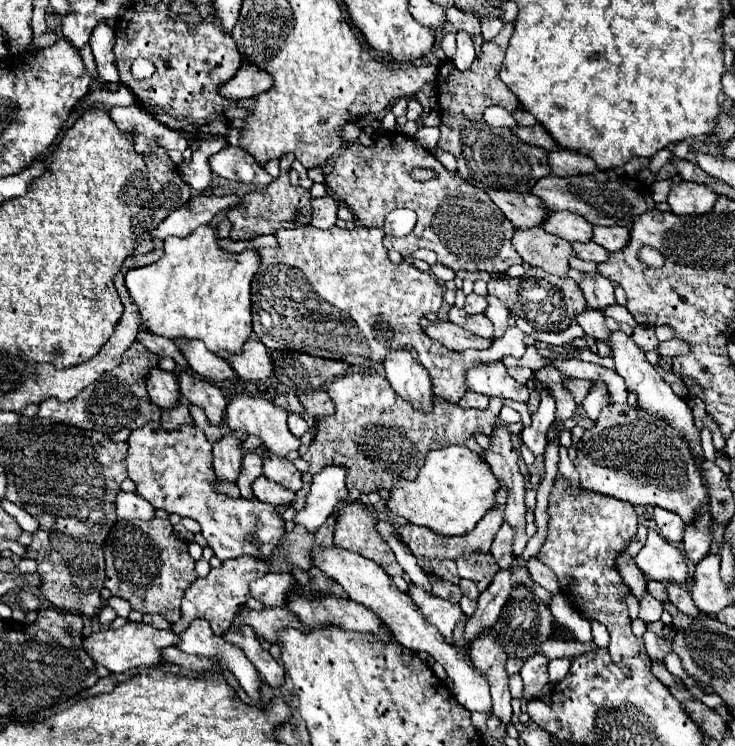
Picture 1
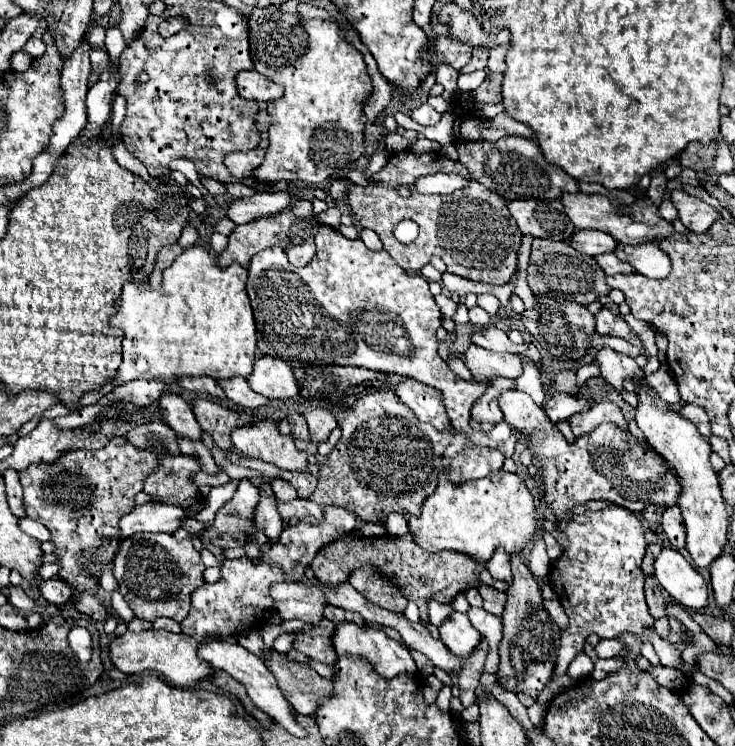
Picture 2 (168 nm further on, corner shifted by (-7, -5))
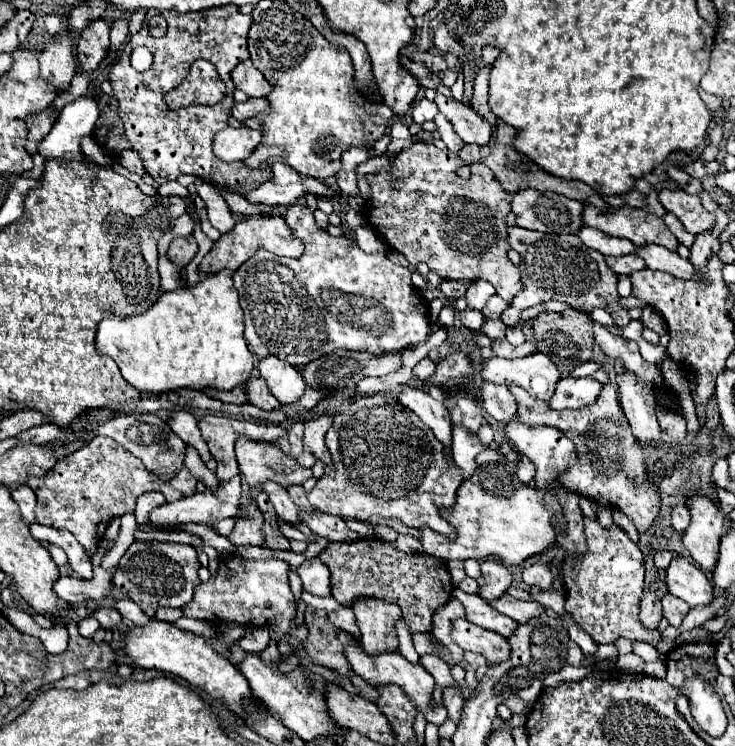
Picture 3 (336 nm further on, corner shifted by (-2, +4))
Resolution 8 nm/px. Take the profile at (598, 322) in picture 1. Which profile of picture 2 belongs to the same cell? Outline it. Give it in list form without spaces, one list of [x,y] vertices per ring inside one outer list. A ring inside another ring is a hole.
[[[612,349],[598,351],[596,361],[600,363],[600,375],[620,393],[624,391],[624,379],[644,379],[642,369],[632,357],[620,355]]]

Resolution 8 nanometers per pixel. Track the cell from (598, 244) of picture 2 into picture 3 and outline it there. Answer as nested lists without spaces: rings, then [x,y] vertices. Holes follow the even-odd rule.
[[[583,226],[577,236],[581,238],[583,244],[587,244],[593,250],[599,250],[605,256],[625,256],[635,250],[635,244],[631,244],[629,240],[613,238],[605,232],[601,232],[597,228],[589,228],[589,226]]]

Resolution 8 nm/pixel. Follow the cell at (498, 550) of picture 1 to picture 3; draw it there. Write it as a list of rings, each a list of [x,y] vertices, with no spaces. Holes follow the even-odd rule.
[[[487,558],[481,564],[481,574],[485,576],[485,586],[479,588],[479,594],[487,600],[505,594],[505,590],[511,586],[511,572],[507,566],[495,558]]]

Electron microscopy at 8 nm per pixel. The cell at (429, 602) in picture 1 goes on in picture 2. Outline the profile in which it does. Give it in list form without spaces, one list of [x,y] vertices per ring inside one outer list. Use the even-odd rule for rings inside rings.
[[[452,613],[440,625],[440,639],[454,655],[470,657],[470,653],[474,653],[474,649],[482,641],[482,635],[472,627],[466,613]]]

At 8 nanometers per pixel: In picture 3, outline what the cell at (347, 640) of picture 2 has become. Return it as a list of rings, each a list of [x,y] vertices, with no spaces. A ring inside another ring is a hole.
[[[357,642],[357,646],[345,644],[345,656],[347,656],[347,660],[349,660],[353,672],[359,674],[361,678],[365,678],[369,684],[373,684],[373,686],[377,686],[377,684],[397,684],[397,686],[401,686],[403,692],[415,702],[415,706],[425,714],[427,722],[443,724],[443,722],[447,720],[445,708],[429,710],[429,706],[427,706],[427,704],[429,704],[429,698],[431,698],[431,694],[433,694],[433,690],[435,690],[435,680],[433,680],[433,676],[431,676],[421,664],[411,664],[409,660],[405,660],[405,656],[403,656],[399,650],[395,650],[395,652],[383,652],[383,654],[379,654],[379,656],[369,656],[369,654],[361,648],[361,644]]]

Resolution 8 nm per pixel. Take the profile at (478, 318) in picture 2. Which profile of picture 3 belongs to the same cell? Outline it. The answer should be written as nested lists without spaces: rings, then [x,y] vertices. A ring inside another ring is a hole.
[[[467,308],[463,312],[459,312],[459,318],[461,318],[461,324],[471,328],[471,330],[479,330],[485,322],[483,318],[483,312],[481,310],[473,310],[473,308]]]

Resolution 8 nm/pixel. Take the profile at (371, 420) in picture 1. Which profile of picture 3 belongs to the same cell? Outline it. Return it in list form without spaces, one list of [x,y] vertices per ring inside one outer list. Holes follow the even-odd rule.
[[[385,394],[357,396],[345,412],[333,416],[333,426],[327,432],[327,448],[333,464],[317,480],[315,488],[307,492],[307,500],[313,508],[361,522],[367,522],[371,516],[399,518],[405,526],[429,526],[443,536],[455,536],[453,528],[441,518],[439,510],[453,506],[455,492],[463,482],[463,470],[451,458],[447,458],[445,448],[433,436],[433,430],[417,420],[409,408],[399,402],[387,402]]]

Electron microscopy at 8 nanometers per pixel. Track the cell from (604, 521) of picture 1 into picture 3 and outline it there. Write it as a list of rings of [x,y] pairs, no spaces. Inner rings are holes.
[[[583,518],[585,522],[585,538],[587,538],[587,552],[571,554],[571,560],[563,562],[563,580],[565,580],[565,610],[569,616],[587,632],[597,644],[613,644],[615,638],[623,636],[629,640],[641,640],[657,646],[663,638],[659,630],[649,630],[639,620],[639,600],[643,594],[643,552],[639,544],[635,544],[627,532],[619,526],[603,528],[595,518]]]

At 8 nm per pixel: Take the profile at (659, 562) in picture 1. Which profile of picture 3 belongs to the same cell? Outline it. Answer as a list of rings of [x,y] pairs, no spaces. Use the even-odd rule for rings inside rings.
[[[675,556],[671,560],[665,570],[665,584],[673,596],[685,600],[691,608],[713,600],[713,586],[707,576],[685,556]]]

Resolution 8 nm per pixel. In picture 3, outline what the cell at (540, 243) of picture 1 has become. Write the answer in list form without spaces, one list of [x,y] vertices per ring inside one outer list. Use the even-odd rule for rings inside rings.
[[[515,226],[509,228],[509,244],[521,254],[519,270],[523,290],[501,314],[501,320],[507,326],[519,322],[519,314],[523,308],[539,306],[547,300],[561,300],[583,312],[591,312],[593,308],[605,308],[615,318],[617,326],[627,326],[631,322],[627,310],[621,308],[617,302],[617,274],[607,268],[605,256],[581,244],[577,234],[541,234]]]

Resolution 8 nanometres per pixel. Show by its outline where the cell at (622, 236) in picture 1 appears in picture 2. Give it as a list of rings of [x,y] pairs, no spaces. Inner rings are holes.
[[[656,243],[618,245],[614,253],[644,277],[664,279],[670,273],[670,257]]]

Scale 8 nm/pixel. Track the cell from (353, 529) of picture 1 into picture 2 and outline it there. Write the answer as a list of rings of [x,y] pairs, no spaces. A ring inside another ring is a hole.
[[[360,567],[350,575],[350,585],[354,589],[358,589],[366,601],[370,601],[376,607],[394,611],[394,613],[402,613],[408,605],[406,597],[402,595],[402,591],[398,587],[394,587],[386,577],[378,575],[376,571],[372,573],[372,569]]]

